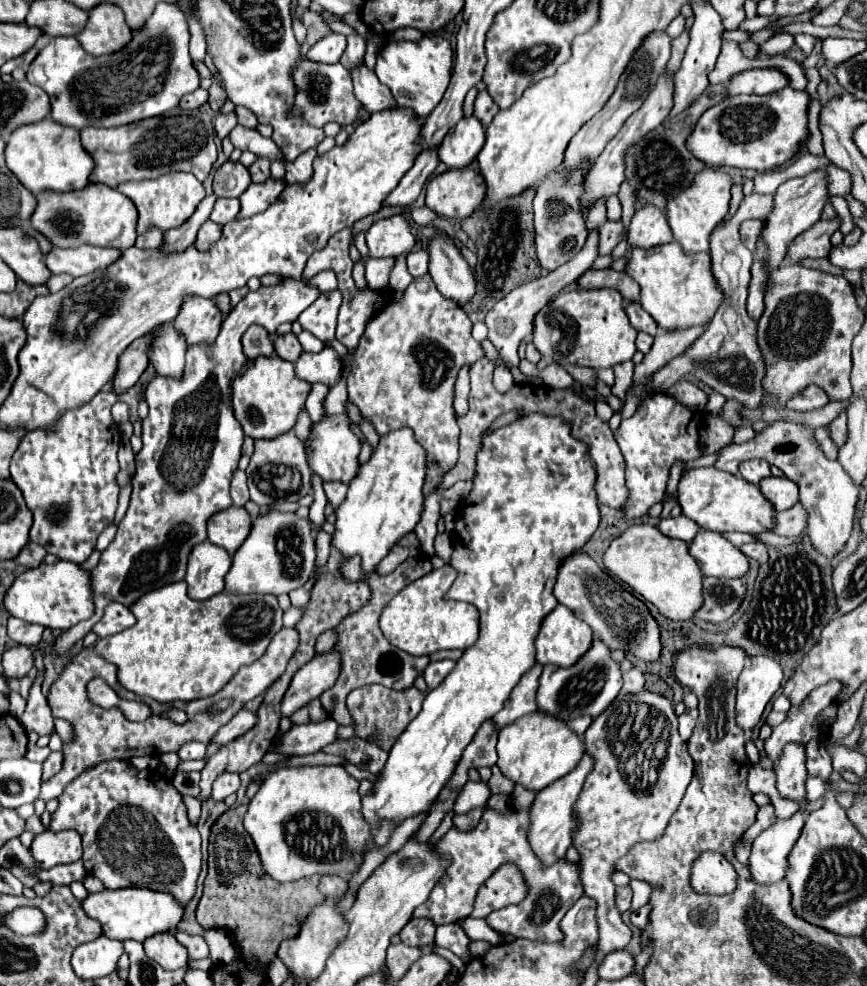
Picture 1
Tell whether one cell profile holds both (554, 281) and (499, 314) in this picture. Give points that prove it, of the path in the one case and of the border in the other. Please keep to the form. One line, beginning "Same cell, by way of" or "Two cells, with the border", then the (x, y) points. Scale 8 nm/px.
Same cell, by way of (509, 315)

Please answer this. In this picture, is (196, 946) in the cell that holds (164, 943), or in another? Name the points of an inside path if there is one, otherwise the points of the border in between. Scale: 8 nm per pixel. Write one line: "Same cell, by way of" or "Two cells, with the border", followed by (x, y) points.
Two cells, with the border (174, 932), (175, 938), (183, 946), (185, 946), (185, 948), (187, 948), (189, 960)

